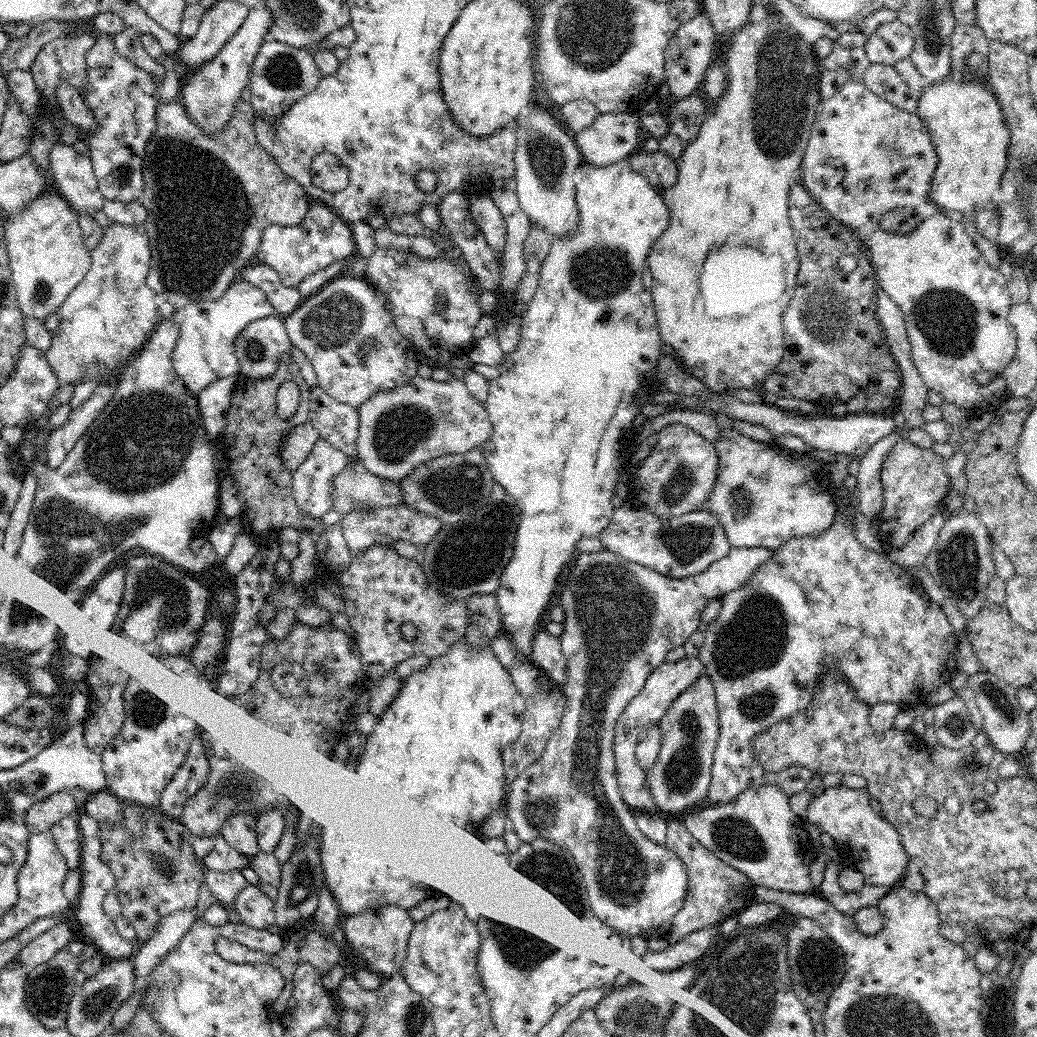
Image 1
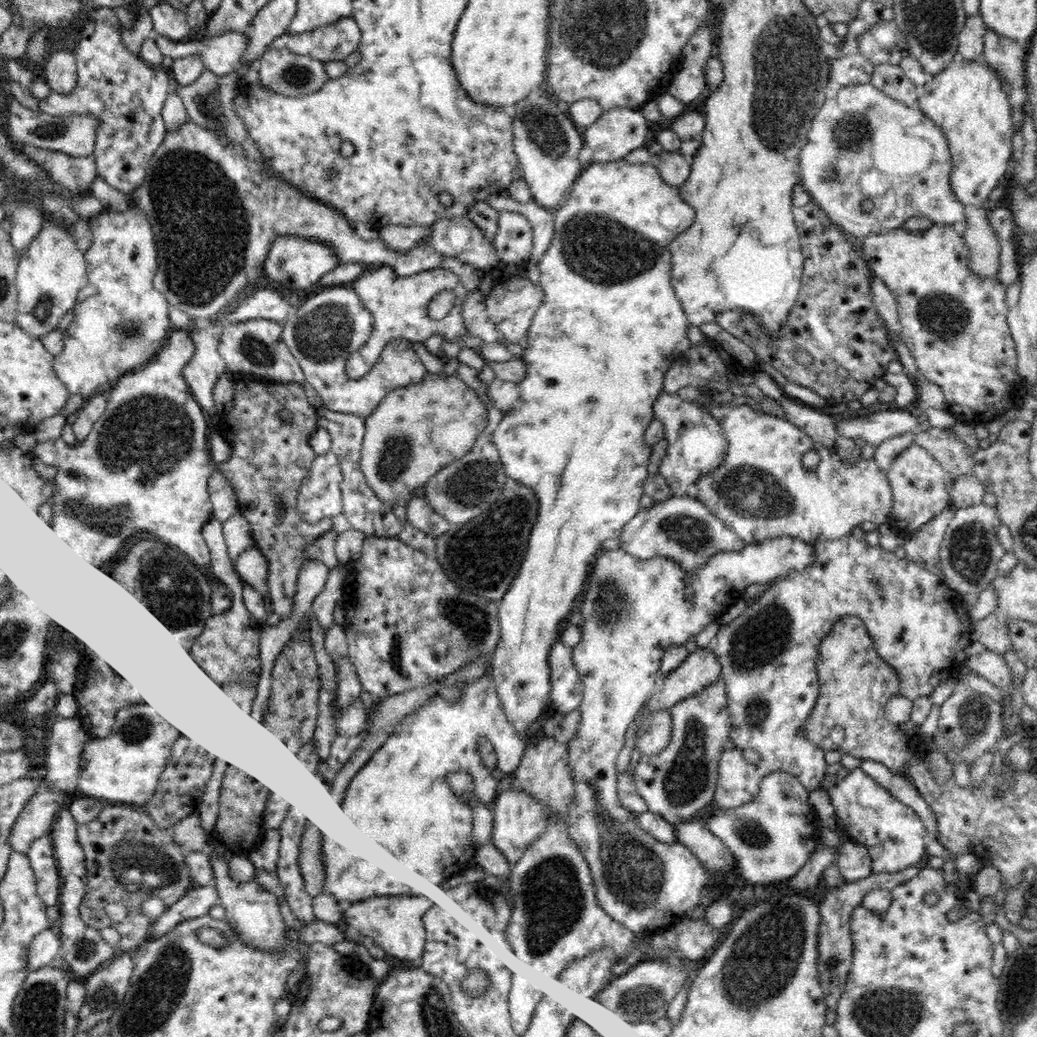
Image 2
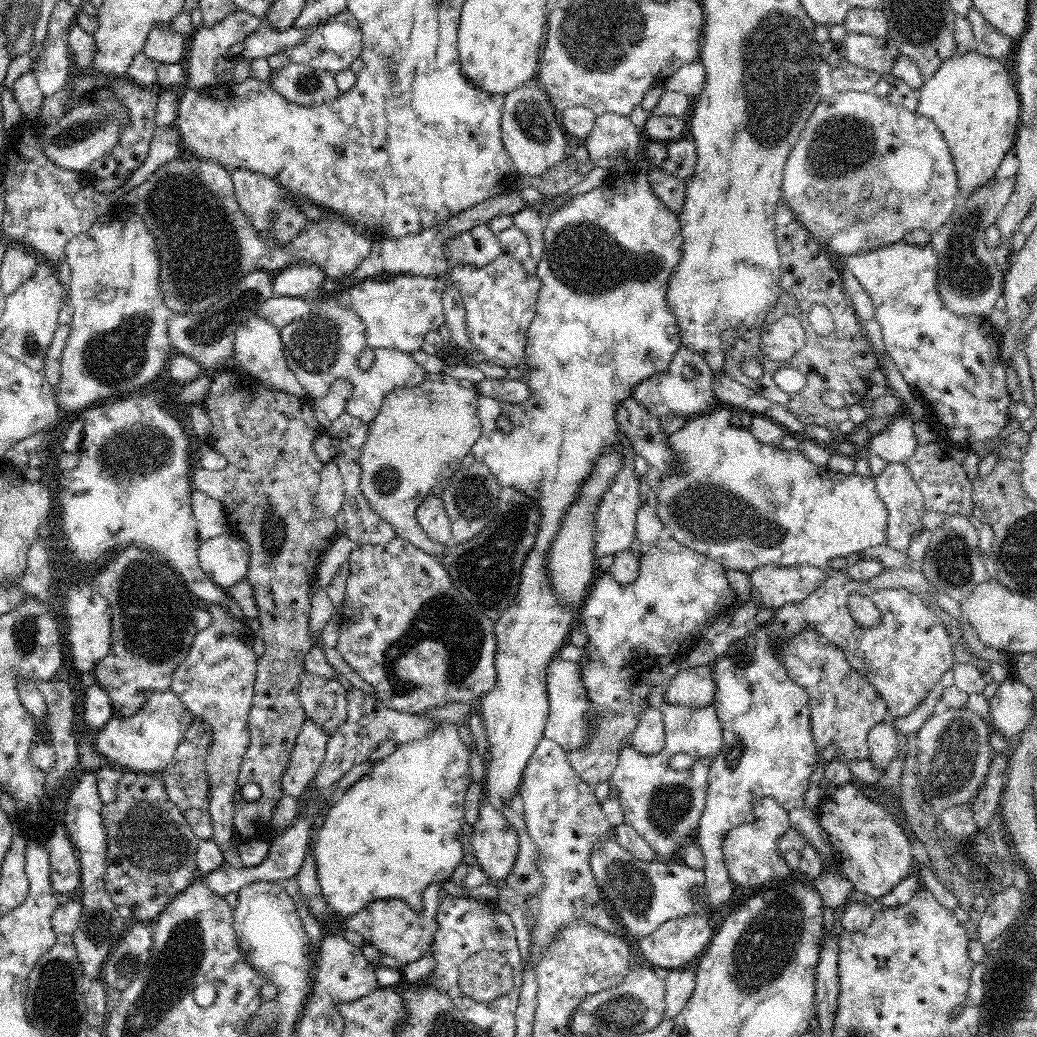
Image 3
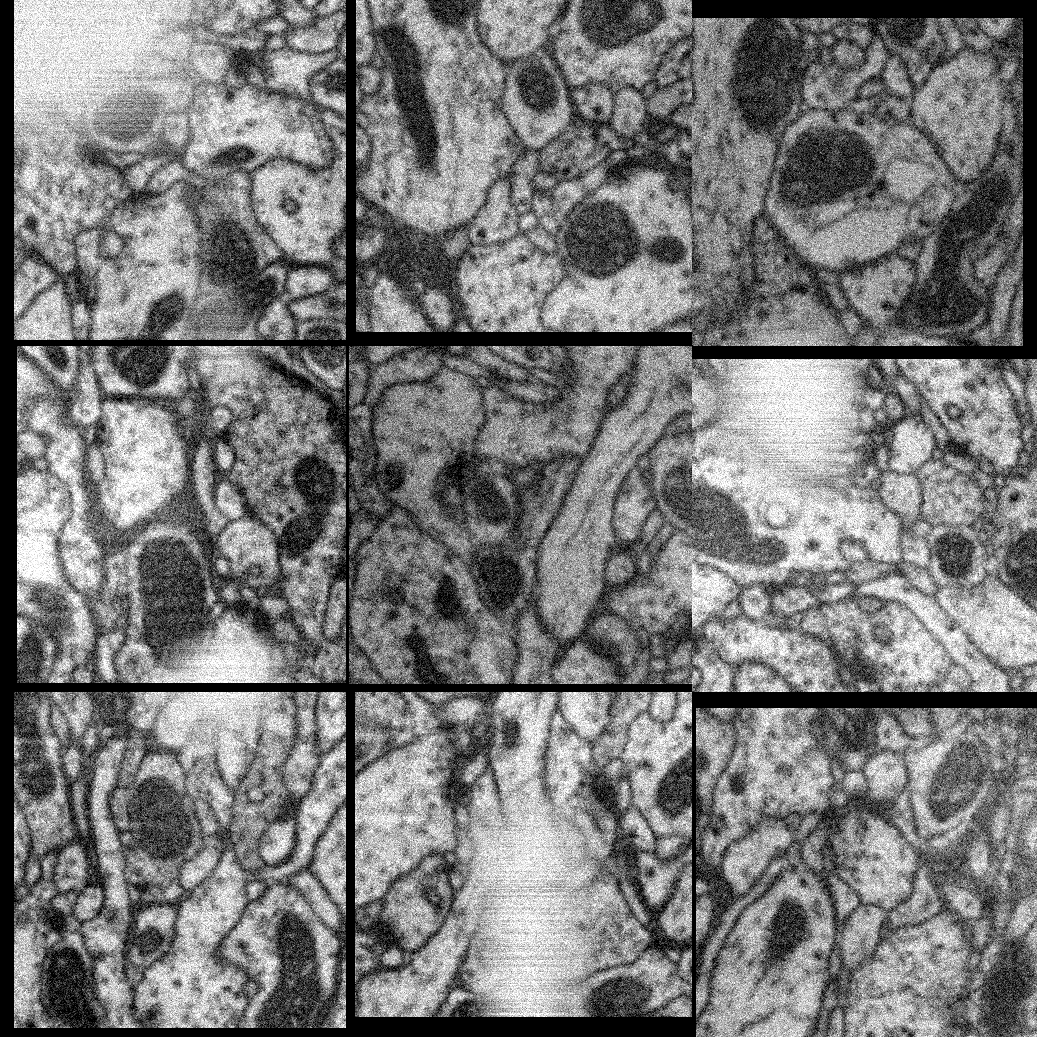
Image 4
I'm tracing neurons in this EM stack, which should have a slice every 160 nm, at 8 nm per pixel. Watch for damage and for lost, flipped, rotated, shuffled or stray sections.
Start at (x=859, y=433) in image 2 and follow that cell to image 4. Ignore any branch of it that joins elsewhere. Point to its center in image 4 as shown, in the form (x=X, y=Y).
(x=911, y=448)

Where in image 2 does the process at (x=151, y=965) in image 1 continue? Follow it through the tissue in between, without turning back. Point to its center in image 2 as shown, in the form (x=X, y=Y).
(x=202, y=898)

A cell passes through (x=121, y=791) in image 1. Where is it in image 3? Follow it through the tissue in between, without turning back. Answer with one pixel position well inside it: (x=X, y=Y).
(x=145, y=744)

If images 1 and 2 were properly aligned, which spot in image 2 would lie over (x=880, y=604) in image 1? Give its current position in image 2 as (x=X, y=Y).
(x=890, y=597)

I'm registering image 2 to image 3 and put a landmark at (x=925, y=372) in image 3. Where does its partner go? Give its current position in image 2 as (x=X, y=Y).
(x=941, y=353)

